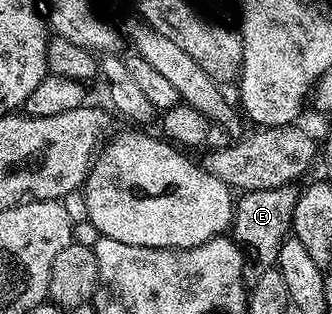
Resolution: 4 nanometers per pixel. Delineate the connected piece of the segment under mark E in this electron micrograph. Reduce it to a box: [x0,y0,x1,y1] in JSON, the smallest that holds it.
[231,184,298,284]

